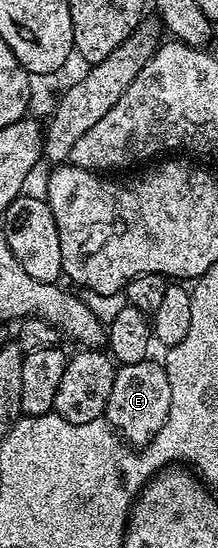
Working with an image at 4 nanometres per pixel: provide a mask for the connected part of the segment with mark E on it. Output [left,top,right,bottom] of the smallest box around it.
[106,357,170,445]

